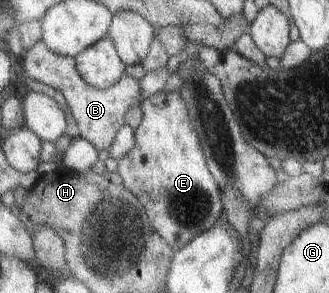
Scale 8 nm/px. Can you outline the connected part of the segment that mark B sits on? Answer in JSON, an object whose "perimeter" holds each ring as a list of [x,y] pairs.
{"perimeter":[[[41,39],[22,55],[21,65],[21,70],[28,77],[45,83],[63,94],[79,128],[80,137],[90,141],[100,151],[110,149],[115,142],[116,134],[126,124],[128,111],[131,107],[140,106],[144,99],[140,80],[126,74],[114,86],[106,89],[92,87],[82,79],[75,57],[54,53]]]}

